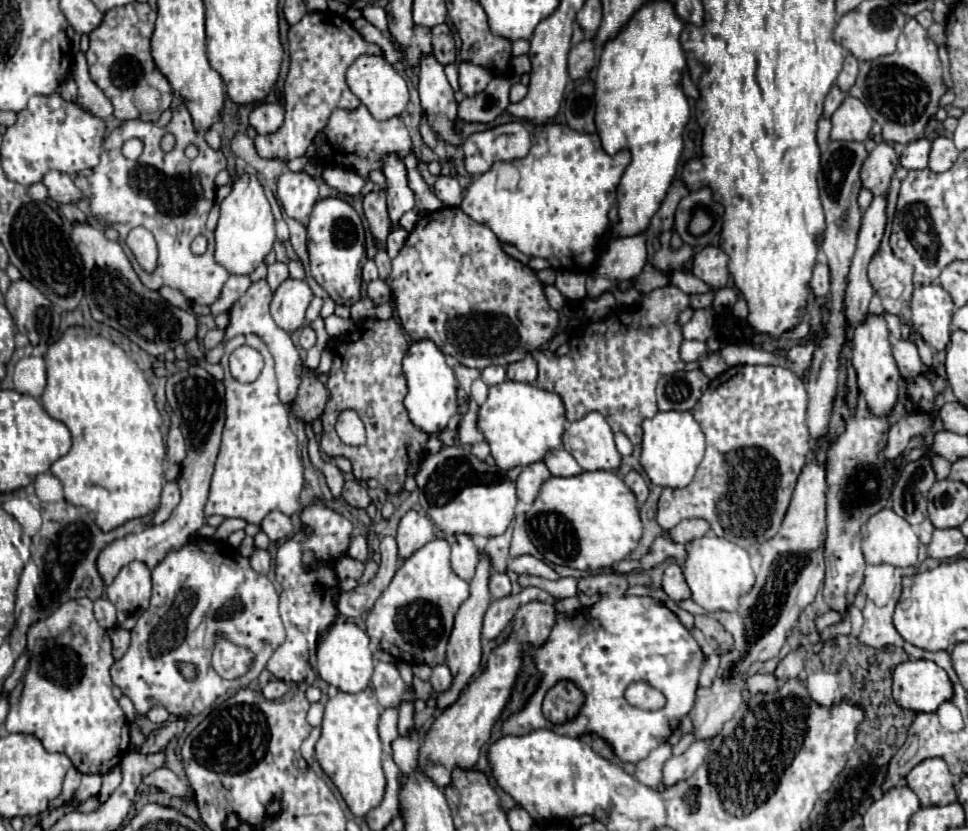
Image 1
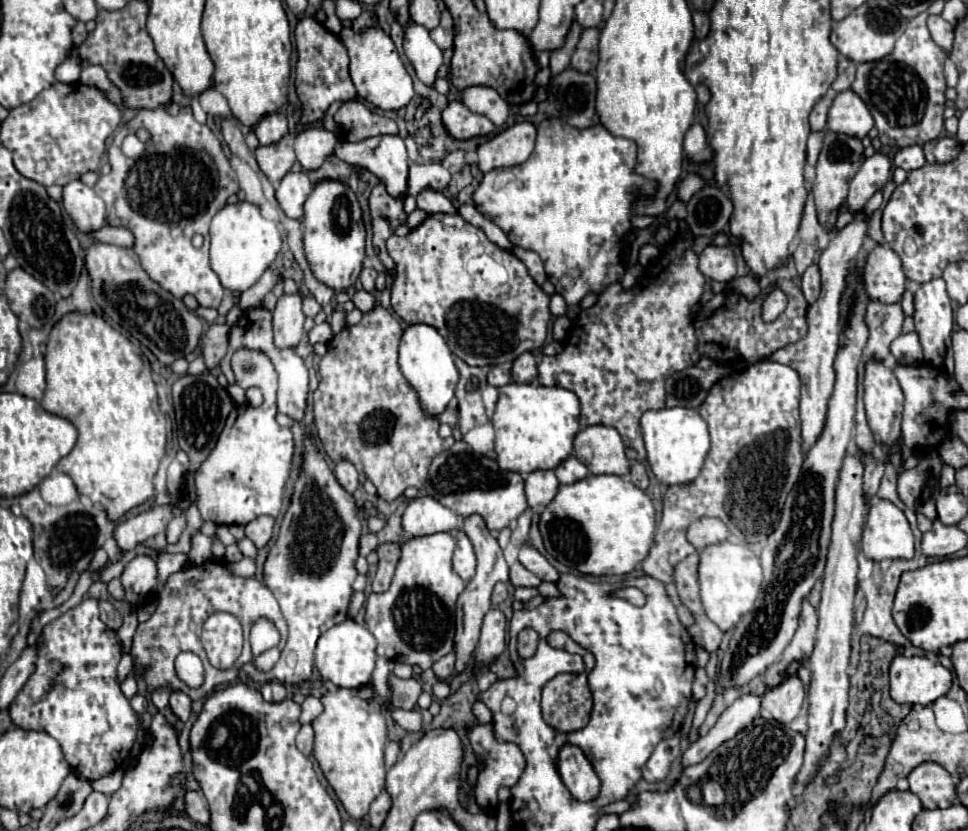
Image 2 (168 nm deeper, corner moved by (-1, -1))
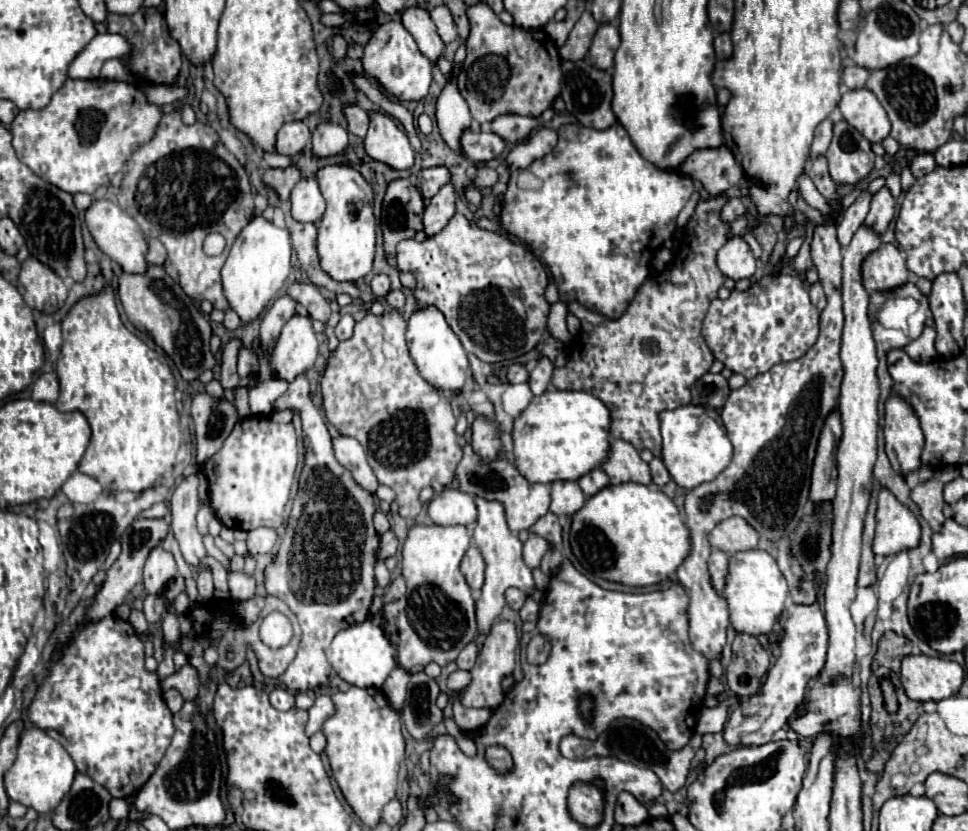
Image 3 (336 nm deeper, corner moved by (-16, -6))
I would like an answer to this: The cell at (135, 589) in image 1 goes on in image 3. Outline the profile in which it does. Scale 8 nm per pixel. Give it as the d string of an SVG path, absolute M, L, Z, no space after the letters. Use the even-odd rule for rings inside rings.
M156 546L144 566L144 580L142 586L146 590L146 594L162 594L168 580L176 576L176 564L170 552L162 550L160 546Z

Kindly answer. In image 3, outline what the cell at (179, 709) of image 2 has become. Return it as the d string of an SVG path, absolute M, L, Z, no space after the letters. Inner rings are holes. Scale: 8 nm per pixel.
M186 664L180 672L168 676L168 678L162 682L162 688L164 688L164 690L166 690L166 688L176 688L176 690L180 690L180 694L182 694L184 700L192 702L192 700L198 698L198 690L200 690L198 674L196 674L196 670L194 670L190 664Z

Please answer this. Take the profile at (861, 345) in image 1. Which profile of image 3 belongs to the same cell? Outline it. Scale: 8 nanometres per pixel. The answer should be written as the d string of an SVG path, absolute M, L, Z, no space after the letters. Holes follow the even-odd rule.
M892 394L886 400L884 438L886 454L896 472L908 474L920 468L924 434L914 408L898 394Z

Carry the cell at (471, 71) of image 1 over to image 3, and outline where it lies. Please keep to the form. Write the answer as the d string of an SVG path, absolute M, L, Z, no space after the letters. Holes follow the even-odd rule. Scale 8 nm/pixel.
M500 114L490 122L490 130L500 134L500 138L504 138L506 142L520 142L524 140L534 128L538 126L536 118L530 116L518 116L518 114Z

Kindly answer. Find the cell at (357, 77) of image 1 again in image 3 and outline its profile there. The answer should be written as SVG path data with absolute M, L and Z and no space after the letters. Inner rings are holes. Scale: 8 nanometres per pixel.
M386 22L380 24L368 44L364 46L364 56L362 56L362 66L364 72L370 78L376 78L386 92L390 92L394 98L404 100L404 102L418 102L428 94L430 82L432 82L432 64L428 58L424 58L412 38L410 32L402 26L402 22Z

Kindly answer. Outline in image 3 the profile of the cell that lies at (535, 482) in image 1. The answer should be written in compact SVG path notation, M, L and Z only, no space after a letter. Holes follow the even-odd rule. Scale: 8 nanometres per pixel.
M556 480L550 484L550 512L556 516L572 516L584 504L584 492L578 482L562 482Z

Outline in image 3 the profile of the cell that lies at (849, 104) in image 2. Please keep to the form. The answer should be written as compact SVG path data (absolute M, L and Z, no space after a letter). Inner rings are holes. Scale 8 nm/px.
M860 88L844 92L838 108L844 114L844 120L868 142L882 142L888 136L890 120L886 116L886 110L870 90Z

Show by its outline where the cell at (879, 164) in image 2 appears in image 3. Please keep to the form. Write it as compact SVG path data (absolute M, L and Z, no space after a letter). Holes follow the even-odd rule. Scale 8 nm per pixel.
M864 190L856 202L844 212L844 218L838 226L838 242L840 246L848 246L848 242L852 240L854 232L862 226L868 210L870 210L870 200L872 200L872 194L868 190Z

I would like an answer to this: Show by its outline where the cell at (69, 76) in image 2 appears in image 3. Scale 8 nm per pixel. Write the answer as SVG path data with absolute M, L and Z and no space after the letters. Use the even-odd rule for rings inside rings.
M96 34L96 38L74 58L68 68L70 78L92 80L100 76L100 68L110 58L128 58L130 46L120 34Z

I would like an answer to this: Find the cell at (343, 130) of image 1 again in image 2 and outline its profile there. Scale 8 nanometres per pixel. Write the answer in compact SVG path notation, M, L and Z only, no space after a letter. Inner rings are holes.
M347 101L333 119L341 125L339 139L361 141L371 135L397 135L397 123L381 113L373 113L359 101Z

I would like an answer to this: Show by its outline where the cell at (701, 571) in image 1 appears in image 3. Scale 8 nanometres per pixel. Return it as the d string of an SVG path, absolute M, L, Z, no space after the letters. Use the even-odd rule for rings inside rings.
M744 550L730 556L726 586L720 596L728 602L730 624L736 634L770 634L784 610L788 584L776 564L776 560L764 550Z

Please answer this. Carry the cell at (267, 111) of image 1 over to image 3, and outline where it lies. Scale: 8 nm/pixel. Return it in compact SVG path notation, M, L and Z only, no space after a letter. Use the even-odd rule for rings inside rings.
M288 122L278 130L276 136L276 152L282 156L294 156L304 150L304 146L310 142L310 130L304 122Z

